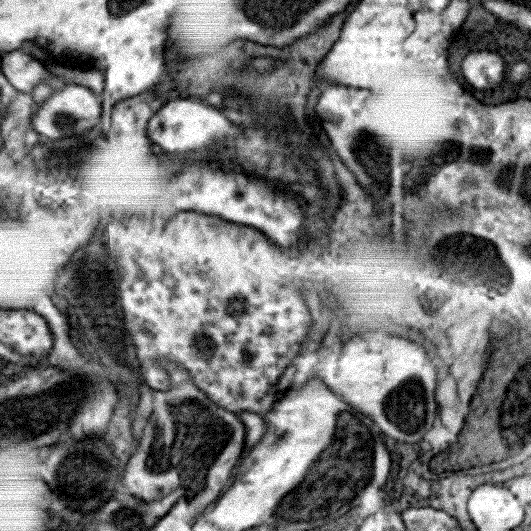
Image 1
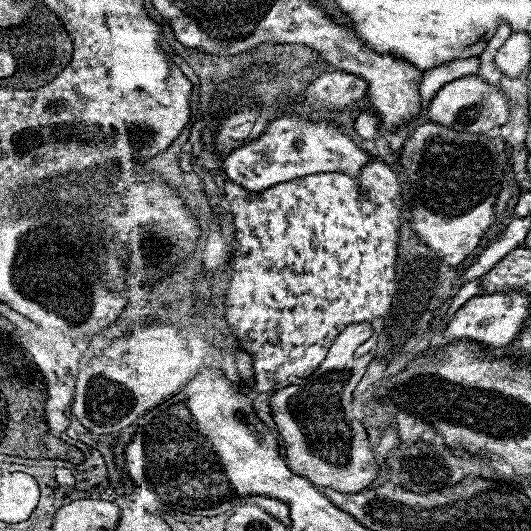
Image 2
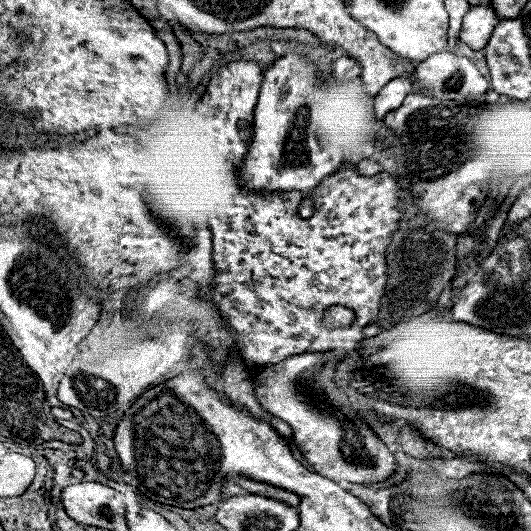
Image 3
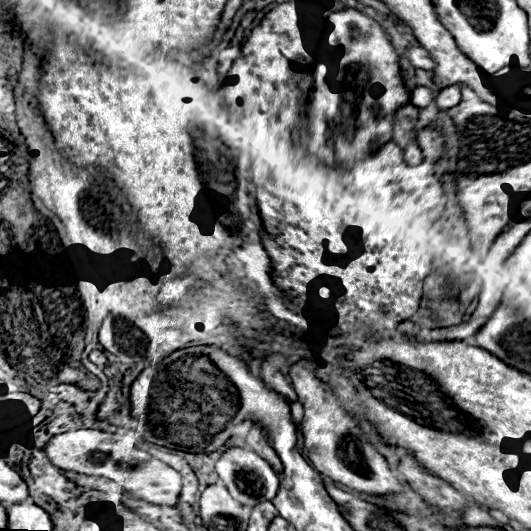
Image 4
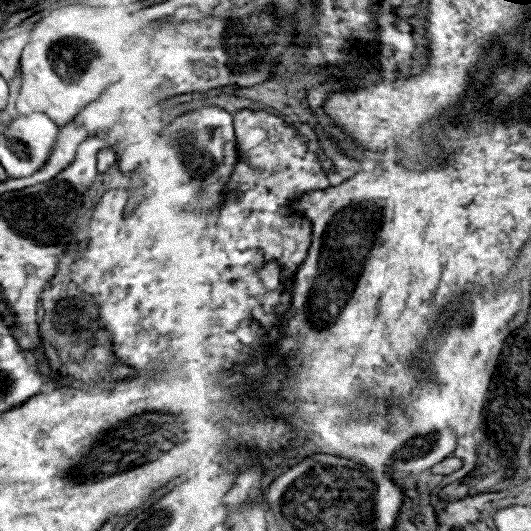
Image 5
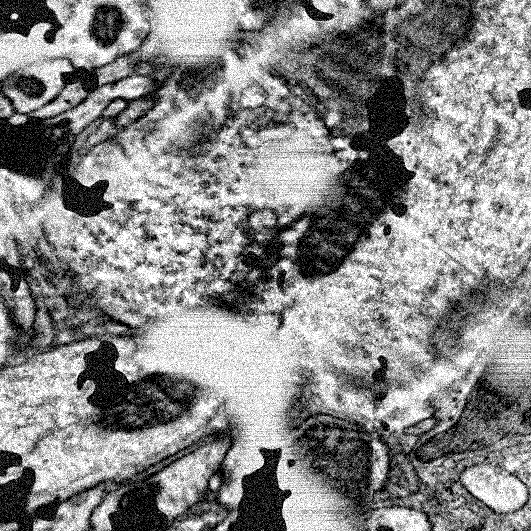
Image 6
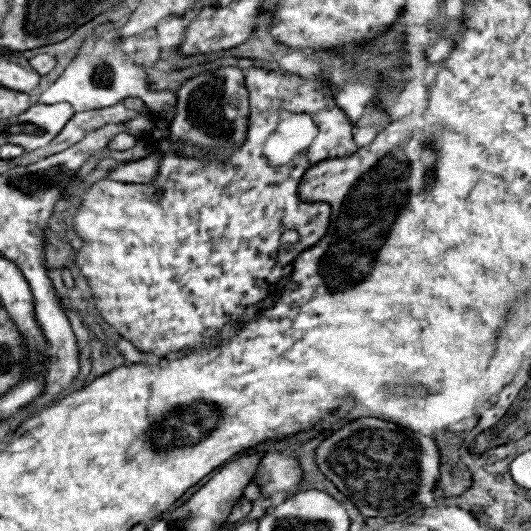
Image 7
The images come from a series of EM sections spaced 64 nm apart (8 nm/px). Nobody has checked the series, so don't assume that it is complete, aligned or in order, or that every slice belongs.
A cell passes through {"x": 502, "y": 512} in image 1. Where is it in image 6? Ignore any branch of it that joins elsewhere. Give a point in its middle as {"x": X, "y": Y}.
{"x": 502, "y": 492}

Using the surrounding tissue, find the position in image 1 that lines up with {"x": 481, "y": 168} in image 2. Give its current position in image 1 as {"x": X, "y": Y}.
{"x": 45, "y": 171}

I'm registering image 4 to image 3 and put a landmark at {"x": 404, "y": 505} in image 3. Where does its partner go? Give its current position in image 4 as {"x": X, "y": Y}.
{"x": 389, "y": 520}

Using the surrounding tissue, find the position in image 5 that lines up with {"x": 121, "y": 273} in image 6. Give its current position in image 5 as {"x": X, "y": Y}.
{"x": 126, "y": 308}

